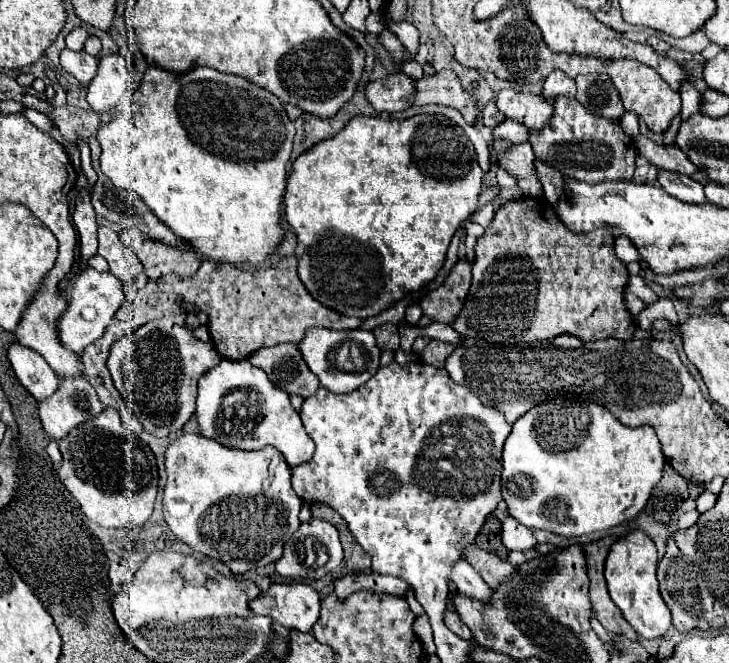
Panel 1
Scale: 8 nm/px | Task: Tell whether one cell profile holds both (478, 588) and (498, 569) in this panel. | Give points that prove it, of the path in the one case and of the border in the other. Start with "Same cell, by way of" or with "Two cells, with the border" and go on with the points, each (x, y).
Two cells, with the border (462, 557), (472, 565), (477, 575), (480, 575), (482, 580), (490, 587)

